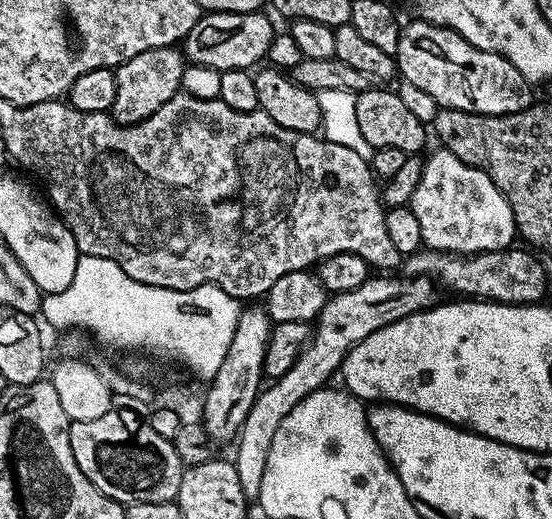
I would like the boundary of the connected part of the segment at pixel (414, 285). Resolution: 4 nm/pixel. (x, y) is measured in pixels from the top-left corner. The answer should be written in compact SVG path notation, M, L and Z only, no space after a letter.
M369 276L357 288L349 288L347 292L341 292L340 294L331 294L325 306L321 308L319 317L314 319L313 333L307 345L300 349L298 356L295 358L295 363L284 374L278 375L272 381L275 383L268 390L267 387L260 389L254 404L249 408L249 416L245 416L245 420L241 424L238 435L233 442L233 447L235 446L235 455L233 455L235 471L239 477L241 488L249 500L255 500L259 497L261 476L265 476L265 464L269 460L269 447L273 444L273 436L277 436L277 428L281 428L281 420L285 420L285 416L289 412L293 412L293 408L305 396L309 396L315 390L326 387L328 385L327 377L334 370L336 373L342 367L343 357L358 342L365 340L365 336L369 336L397 320L407 318L411 314L418 312L418 310L430 310L432 306L436 305L435 290L437 291L437 286L429 278L408 278L406 276L398 276L399 278L387 278L391 276L379 277L383 278Z

